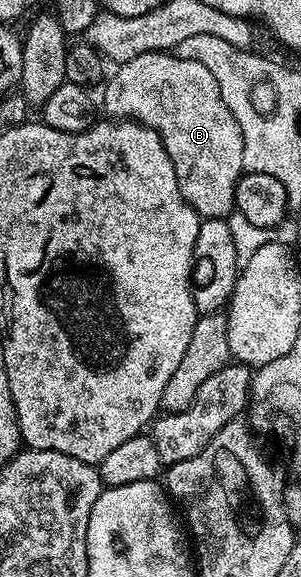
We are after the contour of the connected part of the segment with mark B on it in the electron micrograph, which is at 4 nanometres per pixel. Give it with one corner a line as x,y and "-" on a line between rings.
148,51
139,57
131,57
131,61
120,64
116,68
117,72
109,79
109,84
105,87
105,111
106,116
117,121
132,121
141,123
145,127
155,129
167,149
167,157
171,157
171,165
175,165
175,177
179,181
179,189
183,197
197,211
202,219
225,219
235,211
235,189
241,179
245,166
243,165
243,133
239,129
239,121
231,117
231,109
223,102
223,93
219,93
219,85
215,85
215,77
207,69
207,65
199,65
199,61
187,61
175,53
168,51

